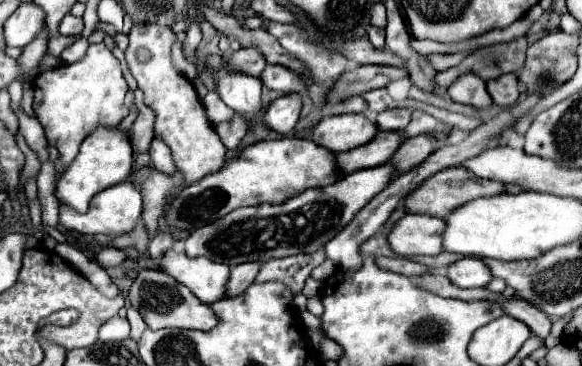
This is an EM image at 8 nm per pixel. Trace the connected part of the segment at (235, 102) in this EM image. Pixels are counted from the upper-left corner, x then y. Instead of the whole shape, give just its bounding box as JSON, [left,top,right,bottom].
[217,71,263,119]

